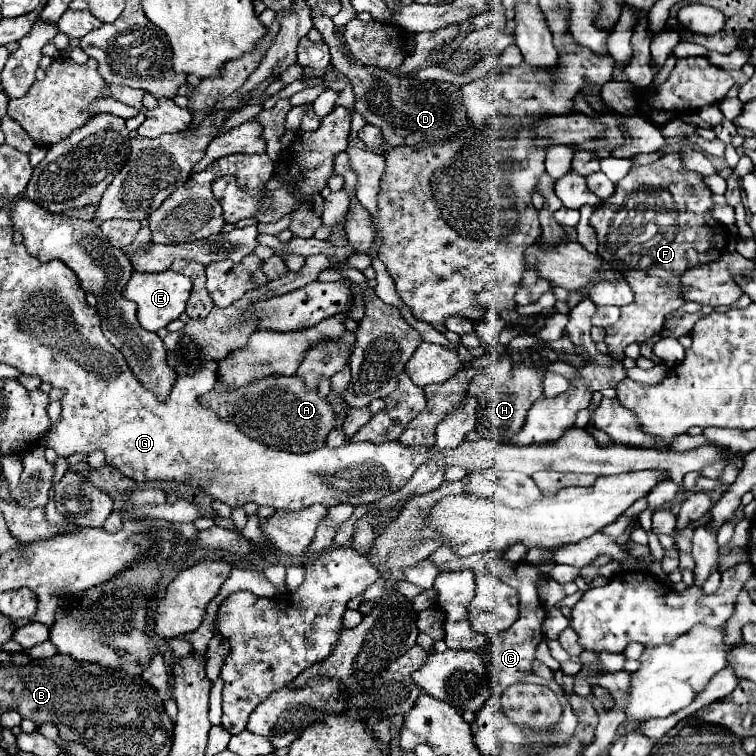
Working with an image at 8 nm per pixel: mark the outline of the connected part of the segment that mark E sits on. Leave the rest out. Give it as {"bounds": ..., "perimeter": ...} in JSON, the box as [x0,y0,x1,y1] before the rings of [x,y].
{"bounds":[123,269,191,331],"perimeter":[[[167,269],[163,273],[133,273],[131,279],[127,281],[127,285],[123,287],[123,295],[129,301],[137,303],[139,323],[147,331],[159,331],[169,321],[175,321],[185,311],[189,293],[191,293],[191,279],[181,273],[175,273],[171,269]]]}

